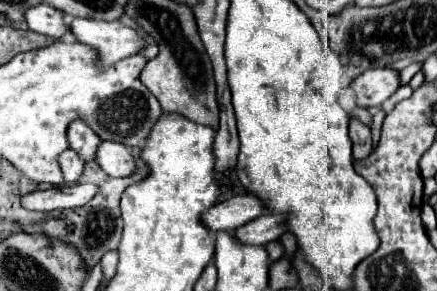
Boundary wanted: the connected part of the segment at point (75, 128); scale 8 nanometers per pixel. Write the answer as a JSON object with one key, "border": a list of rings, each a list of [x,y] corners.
{"border":[[[73,120],[69,124],[69,146],[87,162],[87,160],[95,160],[95,150],[101,142],[101,138],[93,132],[93,128],[83,122],[83,120]]]}

